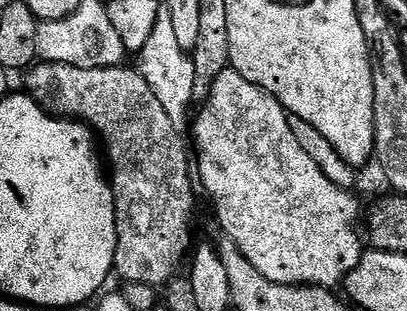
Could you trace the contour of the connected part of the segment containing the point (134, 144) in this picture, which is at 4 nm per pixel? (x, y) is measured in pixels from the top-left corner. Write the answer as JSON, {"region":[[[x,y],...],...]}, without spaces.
{"region":[[[37,62],[28,69],[29,77],[25,80],[24,91],[34,102],[51,116],[60,116],[67,120],[76,120],[86,124],[99,137],[100,143],[103,145],[103,156],[107,161],[107,172],[111,177],[111,187],[113,189],[113,201],[115,202],[115,222],[117,223],[117,245],[115,246],[115,258],[113,266],[116,275],[122,276],[122,281],[130,284],[151,284],[154,286],[162,286],[173,276],[173,271],[181,264],[181,259],[188,257],[191,252],[191,244],[189,248],[189,227],[193,224],[193,207],[196,206],[197,200],[193,197],[193,184],[189,181],[189,172],[191,176],[191,152],[183,141],[182,133],[175,130],[175,126],[171,126],[171,118],[167,118],[167,110],[163,110],[163,105],[159,103],[159,98],[155,98],[151,86],[147,86],[147,82],[141,76],[140,71],[136,67],[122,66],[107,69],[84,69],[82,67],[51,64]]]}

